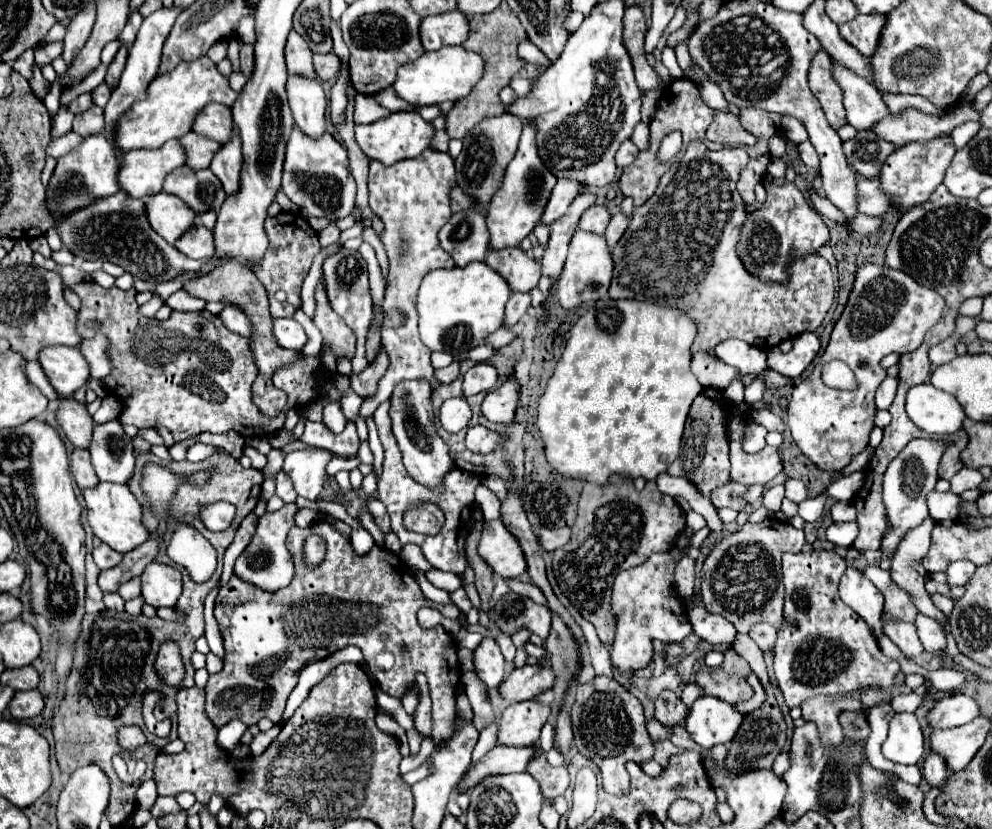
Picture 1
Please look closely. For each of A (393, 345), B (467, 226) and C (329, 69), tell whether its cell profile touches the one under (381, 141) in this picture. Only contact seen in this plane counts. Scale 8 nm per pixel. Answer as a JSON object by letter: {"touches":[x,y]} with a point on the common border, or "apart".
{"A":{"touches":[399,160]},"B":"apart","C":"apart"}

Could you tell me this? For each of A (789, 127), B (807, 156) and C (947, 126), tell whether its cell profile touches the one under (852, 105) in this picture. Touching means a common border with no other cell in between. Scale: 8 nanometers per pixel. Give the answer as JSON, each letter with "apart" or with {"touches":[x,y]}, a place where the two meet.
{"A":"apart","B":"apart","C":{"touches":[879,120]}}

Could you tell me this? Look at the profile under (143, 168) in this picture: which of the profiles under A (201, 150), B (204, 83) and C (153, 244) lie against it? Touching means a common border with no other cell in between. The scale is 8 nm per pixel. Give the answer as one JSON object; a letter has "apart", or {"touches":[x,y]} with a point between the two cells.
{"A":{"touches":[183,149]},"B":{"touches":[150,148]},"C":{"touches":[131,196]}}

